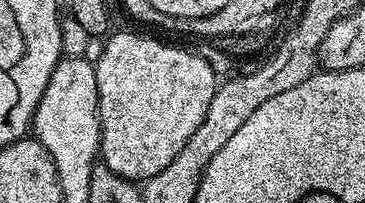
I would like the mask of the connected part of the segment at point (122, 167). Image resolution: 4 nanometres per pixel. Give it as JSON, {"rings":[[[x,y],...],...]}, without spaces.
{"rings":[[[130,30],[113,34],[105,39],[102,55],[94,62],[102,129],[100,162],[116,176],[142,184],[164,172],[188,144],[188,136],[200,128],[220,79],[193,49],[181,50]]]}

